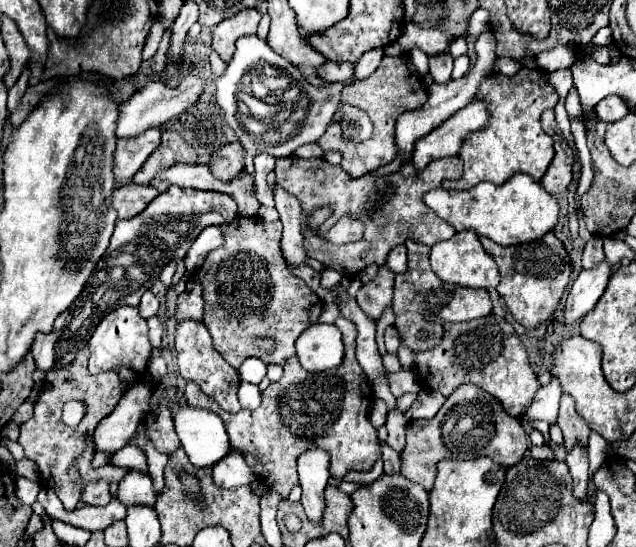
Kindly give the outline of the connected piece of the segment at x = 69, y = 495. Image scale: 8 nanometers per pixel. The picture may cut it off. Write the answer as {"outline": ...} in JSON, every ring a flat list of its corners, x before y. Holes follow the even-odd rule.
{"outline":[[84,347,70,365,66,365,62,369,50,369,46,373,42,393,34,405,34,415,26,423,20,425,20,439,18,439,18,443,24,447,26,457,38,465,42,485,52,489,60,497,64,509,68,509,68,511,74,511,80,501,80,487,72,485,72,481,68,481,68,467,72,467,72,465,78,467,84,481,104,479,108,483,118,483,128,473,128,469,114,467,114,465,106,465,100,469,92,469,92,465,90,465,94,451,96,451,94,441,92,441,94,429,104,417,108,417,112,413,116,403,122,399,126,385,122,383,120,377,116,377,118,373,90,375,88,367,86,367,88,355,90,355,90,349],[70,399,78,399,86,405,86,415,78,427,66,427,62,423,62,405]]}

